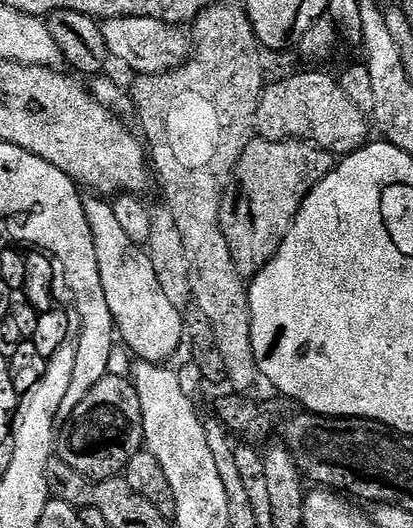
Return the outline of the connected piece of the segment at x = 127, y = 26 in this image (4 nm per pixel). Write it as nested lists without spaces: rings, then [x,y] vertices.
[[[120,17],[101,24],[111,56],[131,67],[138,75],[162,75],[183,67],[192,55],[192,39],[181,26],[156,21],[152,17]]]

